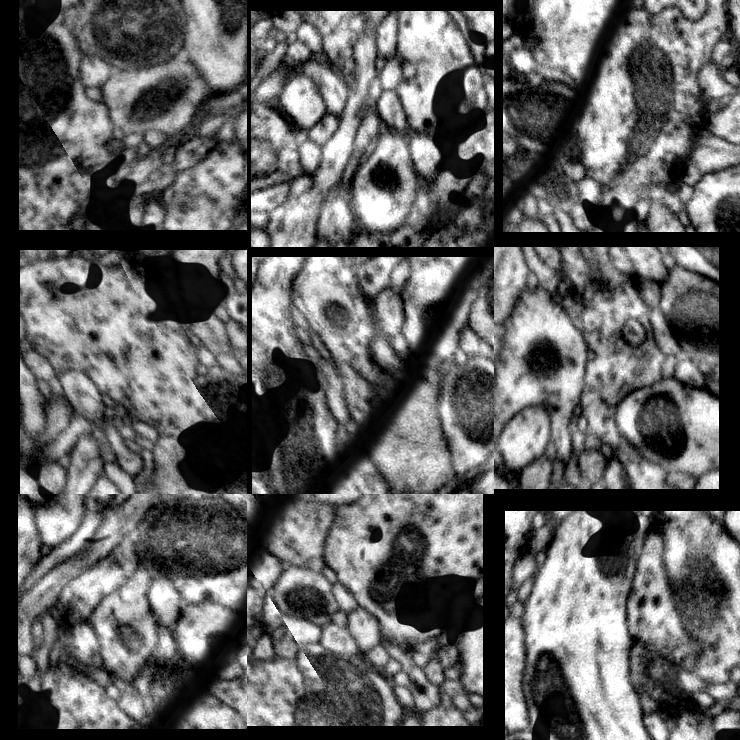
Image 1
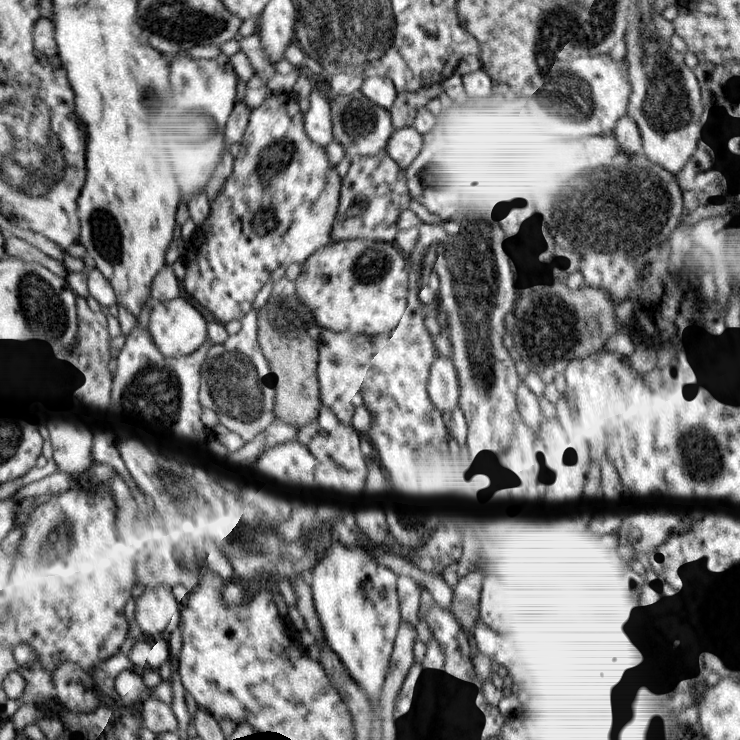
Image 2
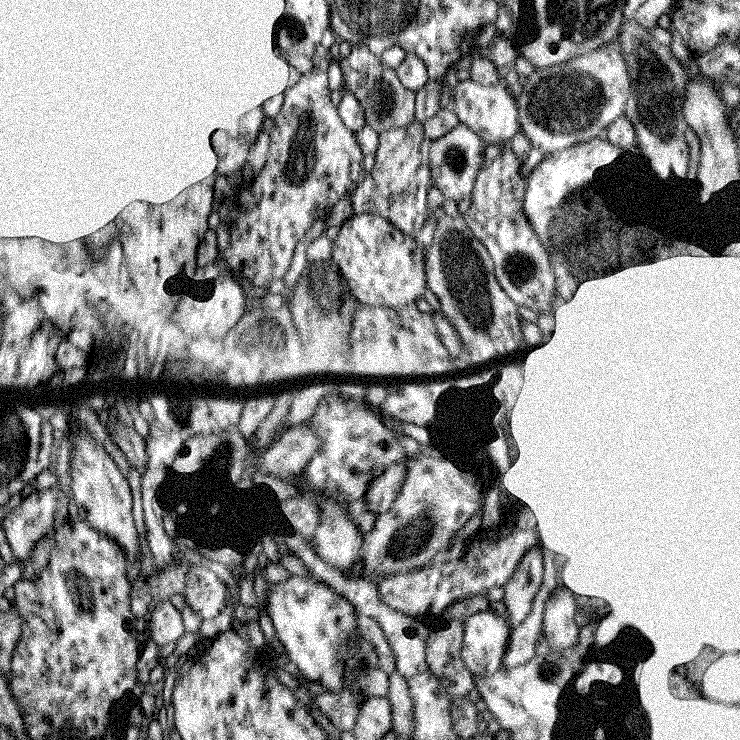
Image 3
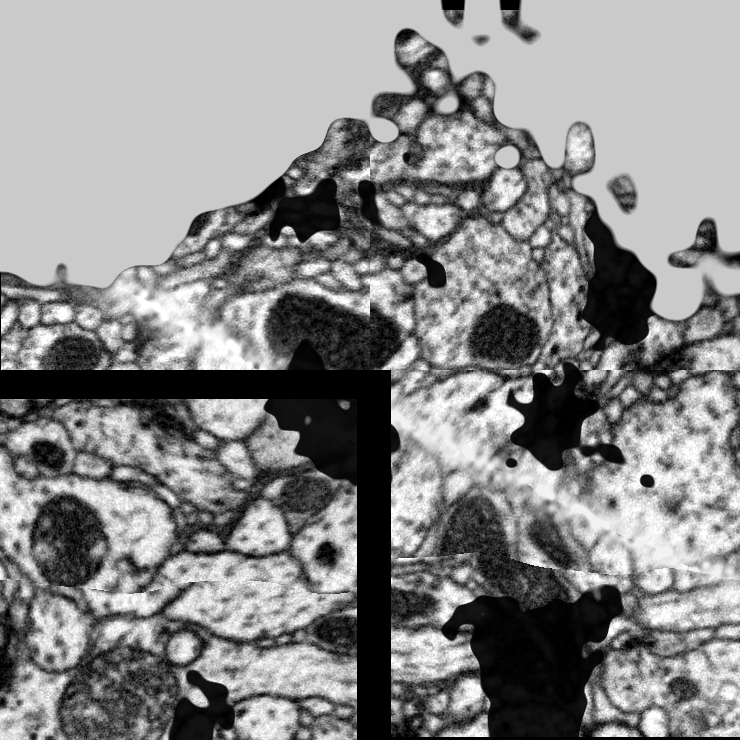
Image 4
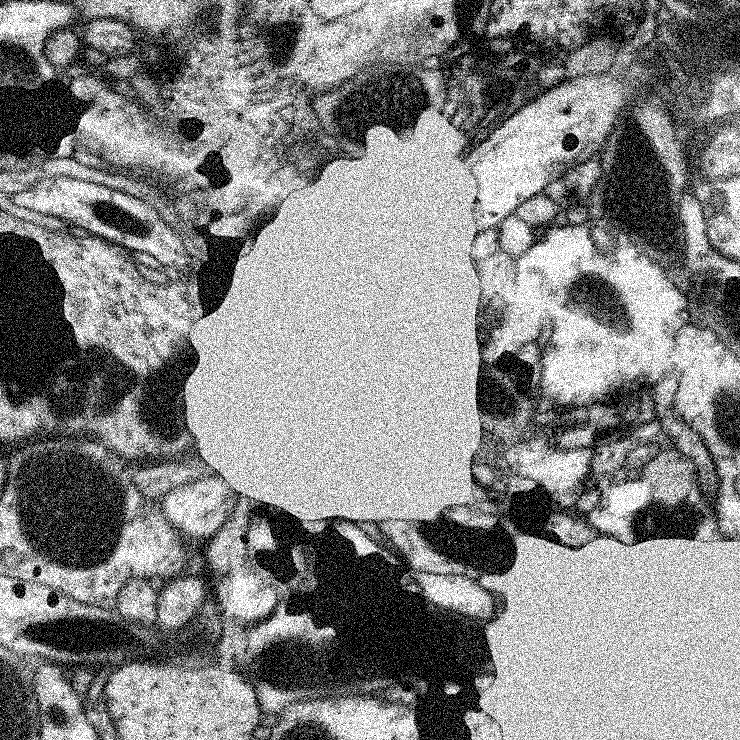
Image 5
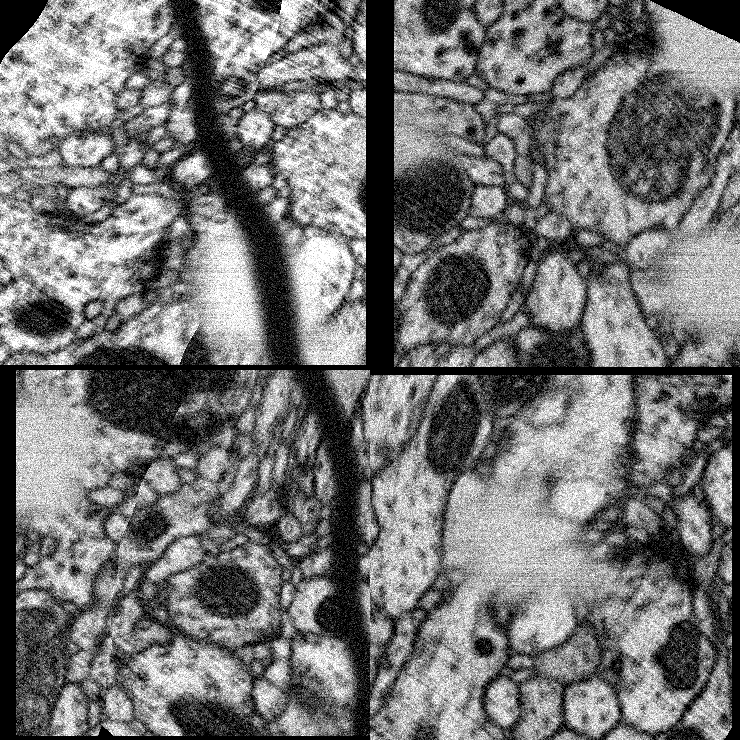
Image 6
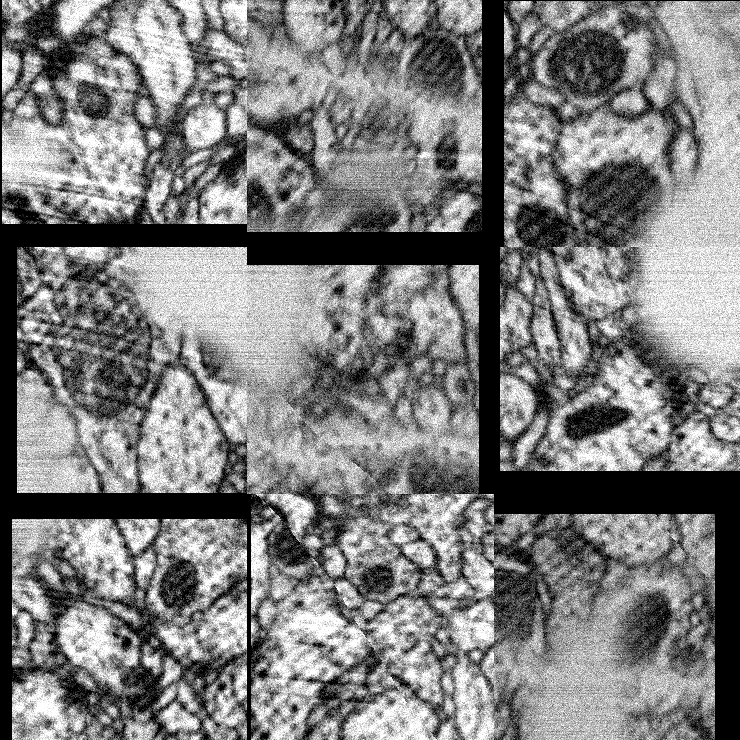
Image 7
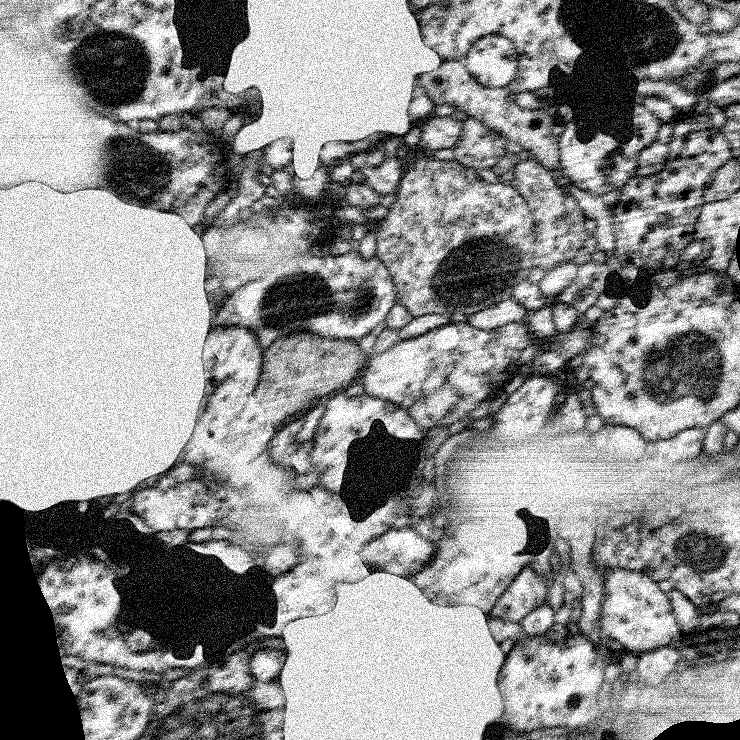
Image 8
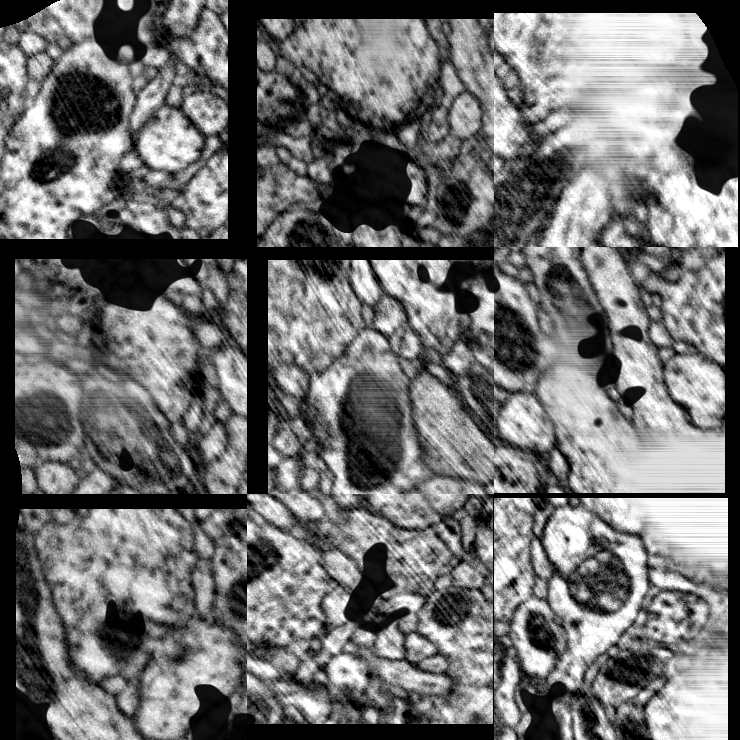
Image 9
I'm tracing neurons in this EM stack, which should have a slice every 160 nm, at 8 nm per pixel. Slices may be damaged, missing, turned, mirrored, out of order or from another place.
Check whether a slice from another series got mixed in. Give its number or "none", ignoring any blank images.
5

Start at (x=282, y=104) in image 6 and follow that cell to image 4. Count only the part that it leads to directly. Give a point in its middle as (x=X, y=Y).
(x=534, y=208)

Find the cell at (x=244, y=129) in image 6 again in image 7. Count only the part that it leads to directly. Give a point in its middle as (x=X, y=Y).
(x=573, y=332)

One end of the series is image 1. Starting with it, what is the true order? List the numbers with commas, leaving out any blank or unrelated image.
1, 2, 3, 7, 9, 4, 8, 6

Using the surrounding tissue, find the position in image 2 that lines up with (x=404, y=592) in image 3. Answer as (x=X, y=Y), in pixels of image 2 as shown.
(x=427, y=555)

